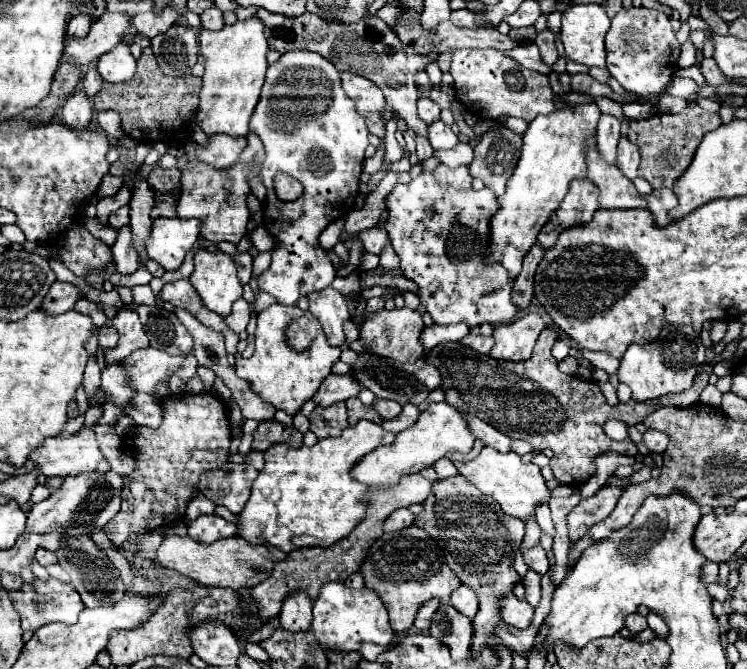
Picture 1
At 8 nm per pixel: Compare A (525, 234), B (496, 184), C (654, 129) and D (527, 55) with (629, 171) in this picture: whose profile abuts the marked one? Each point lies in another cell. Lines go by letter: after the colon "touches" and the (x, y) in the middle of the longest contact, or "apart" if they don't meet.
A: apart
B: apart
C: touches (639, 152)
D: apart

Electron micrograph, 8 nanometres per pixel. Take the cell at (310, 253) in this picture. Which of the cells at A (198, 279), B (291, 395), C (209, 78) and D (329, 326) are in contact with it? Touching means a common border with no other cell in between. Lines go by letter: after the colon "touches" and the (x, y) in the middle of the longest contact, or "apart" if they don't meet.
A: apart
B: touches (286, 304)
C: touches (258, 99)
D: touches (319, 290)

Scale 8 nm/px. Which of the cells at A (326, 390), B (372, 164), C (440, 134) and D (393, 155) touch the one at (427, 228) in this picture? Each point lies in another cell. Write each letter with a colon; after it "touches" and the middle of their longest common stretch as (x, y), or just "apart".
A: apart
B: apart
C: apart
D: apart

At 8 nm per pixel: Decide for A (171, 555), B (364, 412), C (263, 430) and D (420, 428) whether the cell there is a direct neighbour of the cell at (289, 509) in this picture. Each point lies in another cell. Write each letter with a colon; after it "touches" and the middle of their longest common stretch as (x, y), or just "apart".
A: touches (250, 542)
B: touches (365, 418)
C: touches (286, 442)
D: touches (364, 456)

